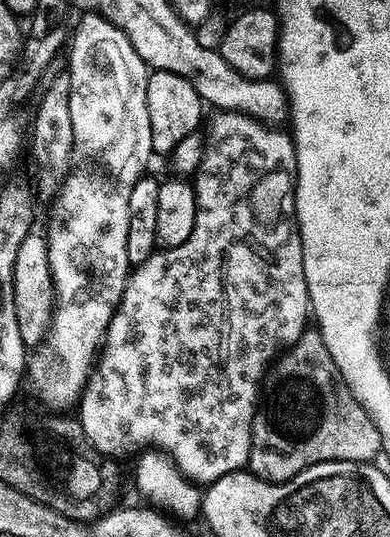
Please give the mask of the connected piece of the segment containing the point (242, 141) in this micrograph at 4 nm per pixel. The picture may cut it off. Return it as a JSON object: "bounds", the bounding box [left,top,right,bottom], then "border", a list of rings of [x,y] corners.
{"bounds":[77,111,309,485],"border":[[[219,111],[212,117],[204,159],[193,175],[195,195],[201,195],[195,197],[193,233],[189,233],[181,245],[156,250],[130,274],[115,316],[107,326],[107,356],[98,360],[77,403],[77,418],[87,442],[100,456],[117,454],[127,439],[131,443],[145,443],[143,445],[148,448],[158,448],[170,455],[180,471],[199,485],[210,485],[225,477],[225,473],[241,471],[248,466],[251,426],[265,372],[281,349],[303,336],[309,323],[303,242],[299,236],[299,222],[293,220],[285,227],[293,229],[285,233],[285,245],[291,247],[281,247],[277,251],[281,269],[259,271],[251,265],[247,247],[231,249],[225,241],[221,247],[215,239],[217,229],[209,223],[209,193],[217,189],[215,185],[223,175],[225,163],[229,159],[233,161],[241,151],[295,153],[292,136],[284,131],[258,123],[239,111]]]}

